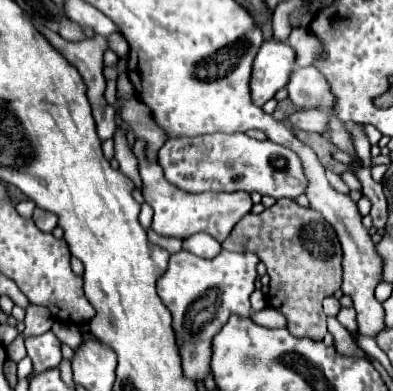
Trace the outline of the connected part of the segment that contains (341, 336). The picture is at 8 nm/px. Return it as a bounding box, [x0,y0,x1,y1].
[328,318,366,356]

